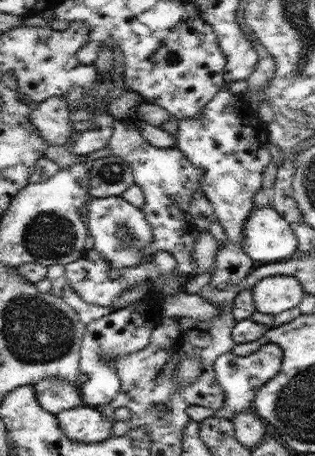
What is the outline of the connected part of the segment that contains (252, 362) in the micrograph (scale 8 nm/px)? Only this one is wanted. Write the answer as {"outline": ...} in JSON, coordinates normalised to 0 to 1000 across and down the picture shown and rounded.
{"outline":[[[838,754],[825,765],[806,770],[794,779],[762,783],[743,779],[733,770],[679,789],[676,809],[686,822],[692,842],[705,846],[711,860],[711,893],[705,897],[660,897],[641,888],[606,888],[590,897],[600,923],[635,928],[660,914],[708,914],[737,921],[743,906],[768,906],[787,901],[803,890],[813,860],[844,842],[870,822],[886,818],[898,789],[898,770],[876,754]]]}

